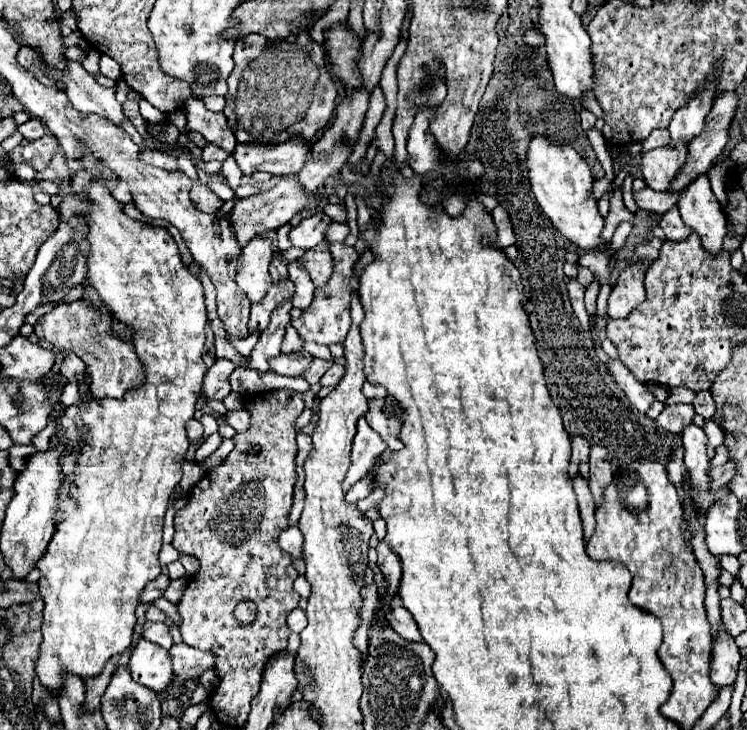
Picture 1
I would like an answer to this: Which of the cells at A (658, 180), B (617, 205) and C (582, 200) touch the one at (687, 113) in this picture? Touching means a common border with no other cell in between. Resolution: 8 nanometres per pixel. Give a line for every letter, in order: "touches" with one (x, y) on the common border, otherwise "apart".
A: touches (678, 143)
B: apart
C: apart

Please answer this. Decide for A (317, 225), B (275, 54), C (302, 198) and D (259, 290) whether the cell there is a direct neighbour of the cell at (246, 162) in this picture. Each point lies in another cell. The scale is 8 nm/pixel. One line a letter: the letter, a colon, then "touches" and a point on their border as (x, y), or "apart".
A: apart
B: touches (276, 143)
C: touches (287, 174)
D: apart

